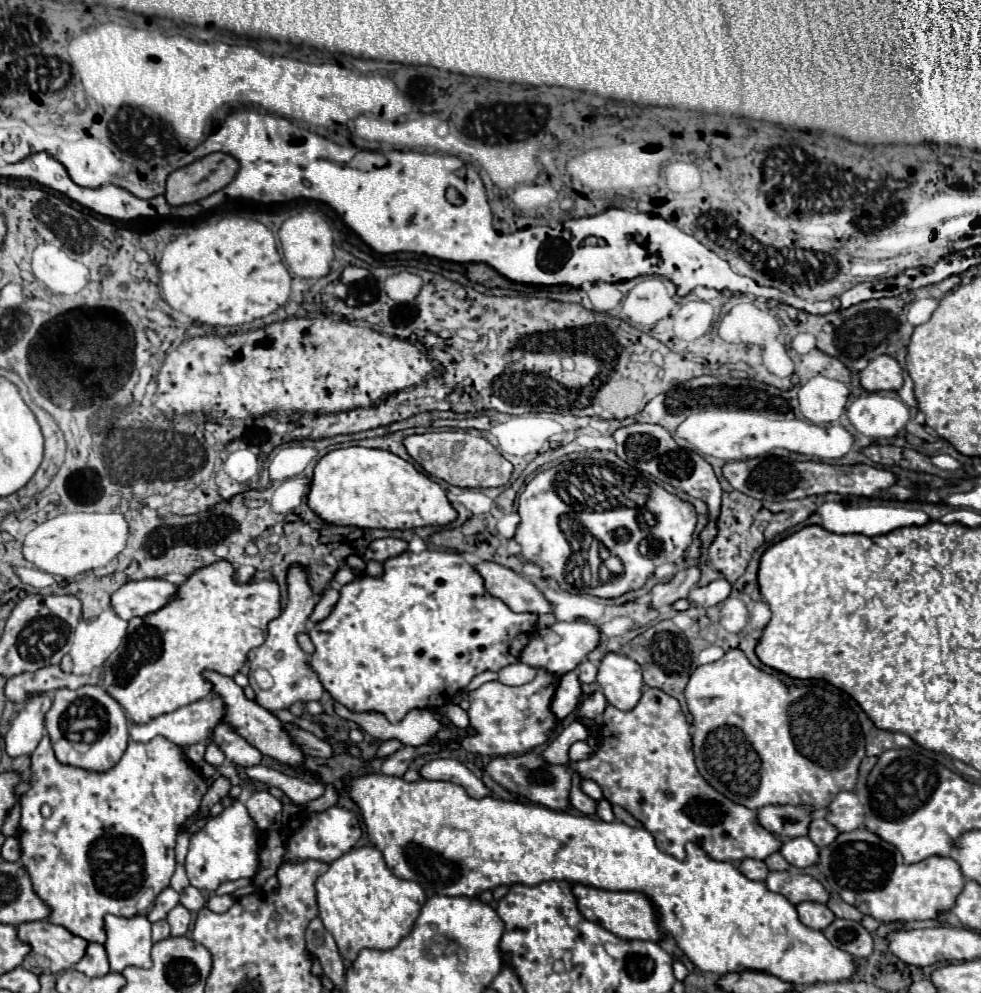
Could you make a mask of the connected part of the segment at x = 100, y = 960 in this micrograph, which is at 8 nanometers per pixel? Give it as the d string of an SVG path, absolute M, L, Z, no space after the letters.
M90 942L88 948L86 948L84 958L76 964L76 970L86 974L86 976L104 976L104 974L108 974L110 966L108 966L108 956L106 956L104 946Z

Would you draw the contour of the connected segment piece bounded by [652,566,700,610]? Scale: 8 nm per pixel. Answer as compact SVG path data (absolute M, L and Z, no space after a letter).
M690 566L690 568L682 570L682 572L678 572L672 580L656 584L652 588L652 606L660 610L664 606L674 604L680 598L686 598L690 588L694 584L698 584L698 580L700 580L700 568L698 566Z

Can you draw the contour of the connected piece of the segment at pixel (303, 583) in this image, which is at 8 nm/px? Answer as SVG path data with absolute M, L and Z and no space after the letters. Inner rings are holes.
M290 564L288 574L286 574L286 584L288 584L288 604L284 608L284 612L270 622L268 626L268 638L262 646L258 646L254 650L254 658L250 662L250 672L248 675L249 685L253 688L255 693L255 700L276 712L276 710L284 710L290 708L294 702L318 702L324 686L316 674L316 670L310 666L310 656L304 654L304 650L298 644L298 636L308 632L306 624L310 614L314 612L316 606L316 594L310 586L310 572L306 566L302 564ZM258 669L267 670L271 676L274 676L274 686L270 689L258 688L258 684L254 678L254 673Z

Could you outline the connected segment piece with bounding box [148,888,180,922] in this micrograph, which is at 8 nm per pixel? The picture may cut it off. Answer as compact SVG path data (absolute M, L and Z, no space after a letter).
M172 888L162 890L162 892L158 894L152 910L148 912L148 920L150 920L150 922L164 920L164 918L168 916L168 912L170 912L174 906L178 906L178 902L180 902L180 894L178 894L176 890L172 890Z

